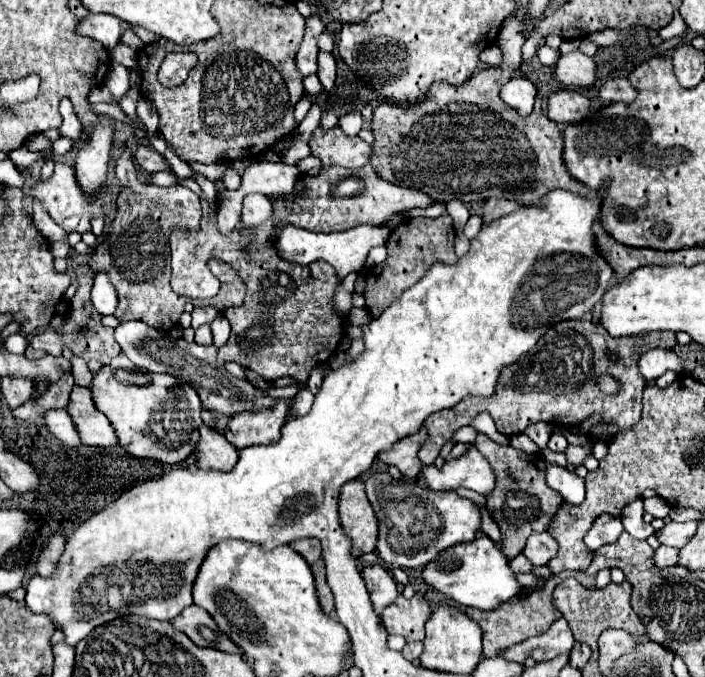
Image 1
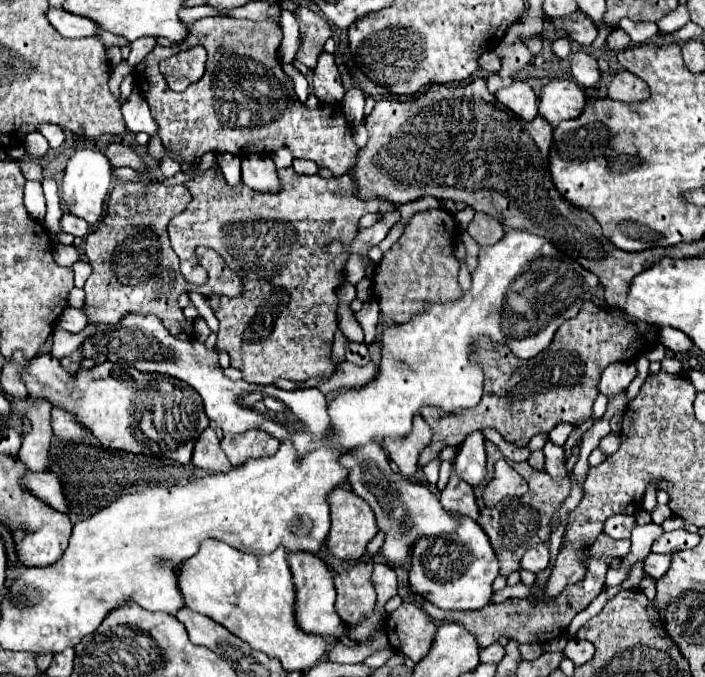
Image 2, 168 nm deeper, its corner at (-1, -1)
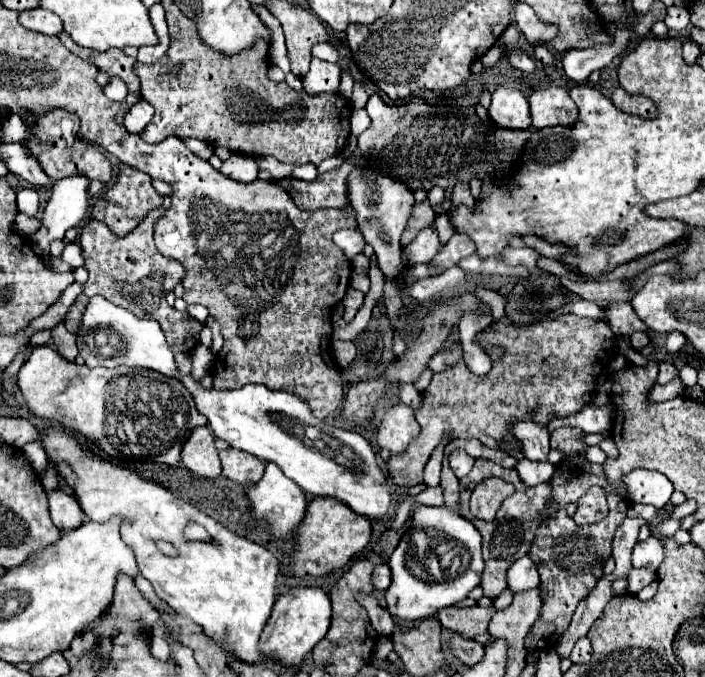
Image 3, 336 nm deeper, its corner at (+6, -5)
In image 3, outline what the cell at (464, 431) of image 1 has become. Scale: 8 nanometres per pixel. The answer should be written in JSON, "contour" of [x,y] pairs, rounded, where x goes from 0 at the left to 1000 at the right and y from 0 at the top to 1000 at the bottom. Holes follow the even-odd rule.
{"contour":[[[630,644],[626,656],[611,671],[606,688],[603,688],[603,706],[600,712],[606,718],[623,718],[623,697],[626,697],[626,679],[628,679],[631,659],[637,654],[637,645]]]}

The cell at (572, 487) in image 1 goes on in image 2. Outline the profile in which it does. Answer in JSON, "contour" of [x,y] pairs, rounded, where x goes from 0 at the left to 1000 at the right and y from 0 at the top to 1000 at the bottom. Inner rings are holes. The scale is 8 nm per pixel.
{"contour":[[[774,653],[774,659],[769,662],[772,674],[774,674],[774,697],[780,697],[783,706],[797,706],[803,703],[800,694],[800,662],[789,659],[786,653]]]}

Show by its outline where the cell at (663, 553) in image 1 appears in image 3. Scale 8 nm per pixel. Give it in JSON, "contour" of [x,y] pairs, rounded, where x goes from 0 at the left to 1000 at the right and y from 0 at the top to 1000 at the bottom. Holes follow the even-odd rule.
{"contour":[[[895,839],[892,842],[892,874],[904,877],[912,866],[923,863],[929,857],[929,845],[918,839]]]}

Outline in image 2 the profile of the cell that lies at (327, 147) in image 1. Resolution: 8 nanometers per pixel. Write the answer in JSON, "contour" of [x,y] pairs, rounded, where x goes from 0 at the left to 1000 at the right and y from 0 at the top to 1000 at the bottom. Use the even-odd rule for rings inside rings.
{"contour":[[[295,24],[284,27],[270,38],[267,56],[252,65],[252,74],[272,71],[278,65],[287,65],[295,77],[295,95],[289,112],[270,124],[261,136],[244,136],[233,118],[233,112],[224,103],[227,89],[238,86],[238,71],[221,68],[193,100],[190,100],[190,118],[196,118],[196,130],[207,142],[207,151],[213,157],[216,174],[224,186],[224,201],[230,204],[233,216],[255,227],[261,236],[278,236],[292,225],[304,227],[335,227],[346,233],[349,227],[386,227],[397,219],[411,219],[417,233],[434,233],[445,236],[454,248],[471,251],[474,260],[485,260],[499,251],[505,239],[508,216],[499,207],[499,189],[488,174],[485,160],[477,154],[454,154],[448,160],[437,160],[428,154],[417,136],[411,112],[400,103],[397,92],[397,62],[400,62],[400,44],[386,30],[357,32],[357,30],[335,30],[326,24]]]}

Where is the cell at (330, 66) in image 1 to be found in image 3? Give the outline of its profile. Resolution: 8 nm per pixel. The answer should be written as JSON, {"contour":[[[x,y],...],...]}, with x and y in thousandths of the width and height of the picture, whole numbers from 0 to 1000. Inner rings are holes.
{"contour":[[[444,86],[438,106],[430,112],[430,130],[435,139],[450,142],[455,136],[478,136],[484,118],[484,100],[478,95],[467,95]]]}

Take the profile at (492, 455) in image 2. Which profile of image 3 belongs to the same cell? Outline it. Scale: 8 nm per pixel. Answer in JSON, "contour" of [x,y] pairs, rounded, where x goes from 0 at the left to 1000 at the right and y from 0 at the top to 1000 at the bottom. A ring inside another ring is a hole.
{"contour":[[[674,679],[674,688],[668,694],[668,700],[662,700],[660,706],[654,706],[654,762],[662,765],[665,771],[671,771],[671,777],[682,786],[685,792],[685,827],[688,827],[688,842],[685,842],[685,854],[682,854],[682,866],[685,866],[685,874],[688,880],[708,880],[716,869],[719,869],[719,842],[722,836],[745,821],[756,804],[756,795],[759,795],[759,786],[762,780],[782,762],[787,759],[787,742],[784,739],[784,721],[779,712],[770,712],[770,715],[762,715],[762,718],[748,718],[733,694],[719,694],[719,691],[711,691],[705,688],[702,682],[696,679]],[[694,703],[705,703],[705,706],[716,706],[719,712],[725,712],[733,727],[722,736],[722,742],[716,742],[708,756],[705,756],[705,765],[699,771],[688,771],[688,768],[674,768],[668,765],[668,756],[665,756],[665,733],[674,721],[674,715],[679,715],[685,706],[694,706]]]}

